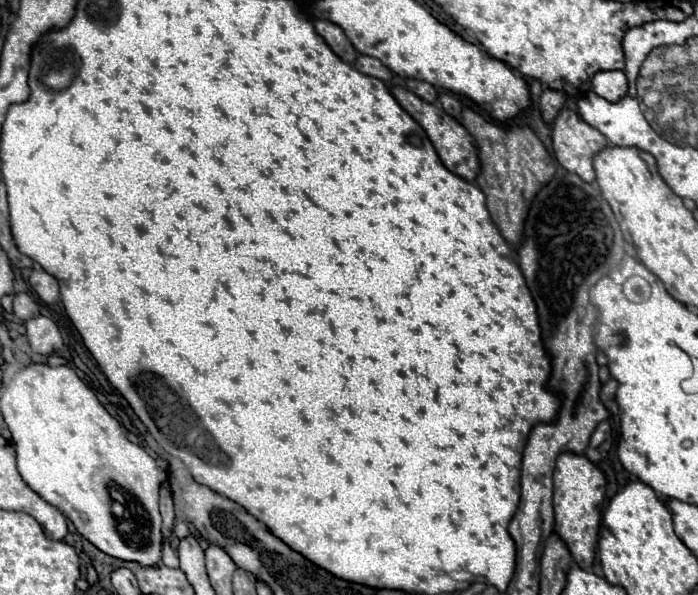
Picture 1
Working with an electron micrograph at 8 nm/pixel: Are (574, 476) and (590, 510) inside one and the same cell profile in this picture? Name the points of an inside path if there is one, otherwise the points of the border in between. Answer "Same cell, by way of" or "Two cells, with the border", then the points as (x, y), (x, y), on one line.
Same cell, by way of (585, 494)

